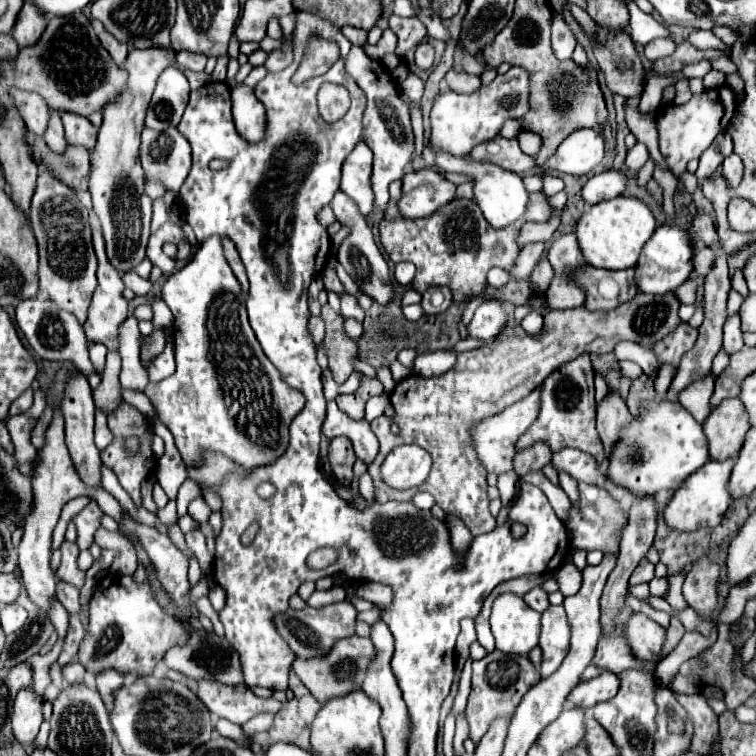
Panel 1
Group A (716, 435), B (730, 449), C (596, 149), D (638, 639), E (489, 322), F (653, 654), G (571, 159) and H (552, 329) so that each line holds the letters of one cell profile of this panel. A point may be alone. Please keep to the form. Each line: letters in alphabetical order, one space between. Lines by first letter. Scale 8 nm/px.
A B
C G
D F
E
H

